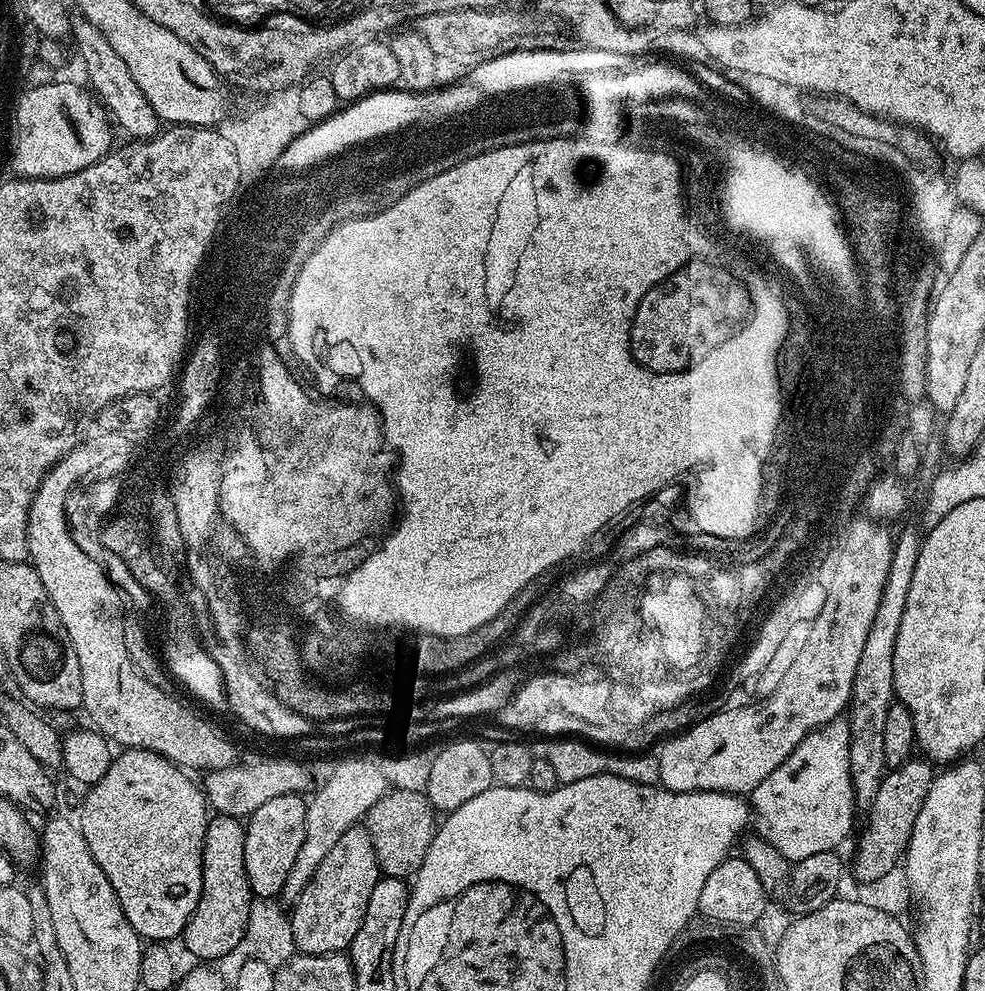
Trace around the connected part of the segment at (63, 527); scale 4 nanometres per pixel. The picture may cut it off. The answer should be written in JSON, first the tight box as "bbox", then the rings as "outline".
{"bbox":[26,431,237,774],"outline":[[[101,431],[93,440],[85,439],[72,448],[42,478],[38,490],[34,494],[34,502],[30,502],[28,521],[26,522],[26,546],[28,560],[36,569],[38,578],[42,578],[42,586],[46,586],[46,594],[58,610],[58,618],[62,618],[62,626],[66,630],[69,642],[74,646],[74,654],[78,654],[78,670],[82,670],[82,705],[92,719],[91,727],[107,738],[113,745],[121,744],[121,749],[141,748],[157,752],[166,757],[172,764],[179,764],[193,773],[207,774],[214,770],[229,768],[237,763],[236,748],[205,718],[188,716],[184,708],[172,704],[156,692],[155,686],[146,686],[136,666],[128,665],[124,640],[120,640],[120,604],[116,604],[116,591],[112,585],[112,576],[104,573],[103,566],[86,551],[79,548],[72,532],[68,529],[68,512],[70,513],[70,489],[73,480],[80,476],[89,479],[91,471],[109,456],[116,456],[126,450],[126,443],[120,436],[110,436]]]}

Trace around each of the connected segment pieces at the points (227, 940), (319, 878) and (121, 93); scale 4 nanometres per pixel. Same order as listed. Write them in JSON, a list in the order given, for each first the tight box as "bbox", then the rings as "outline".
[{"bbox":[182,815,253,962],"outline":[[[213,815],[206,826],[206,838],[204,839],[204,857],[202,858],[202,894],[198,898],[198,906],[194,910],[194,914],[190,918],[190,922],[184,927],[182,933],[182,941],[188,947],[188,952],[192,956],[197,956],[200,962],[219,962],[226,954],[230,954],[230,950],[234,950],[234,946],[238,946],[238,942],[242,942],[242,938],[248,929],[248,919],[250,918],[250,910],[253,902],[252,887],[246,878],[246,858],[244,857],[244,824],[235,816]]]},{"bbox":[290,827,377,956],"outline":[[[359,827],[346,830],[291,905],[290,919],[297,949],[306,956],[351,949],[354,934],[358,934],[358,926],[362,926],[362,918],[366,918],[366,906],[370,906],[370,894],[377,879],[374,846],[362,842]]]},{"bbox":[72,19,162,139],"outline":[[[77,19],[72,26],[72,38],[75,38],[78,52],[82,58],[89,87],[104,104],[111,119],[130,136],[129,139],[148,139],[159,133],[162,122],[154,113],[154,108],[146,99],[146,94],[138,87],[138,82],[131,77],[126,62],[123,61],[106,36],[89,20]]]}]

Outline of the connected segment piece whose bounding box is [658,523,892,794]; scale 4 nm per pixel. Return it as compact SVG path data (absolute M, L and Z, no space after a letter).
M867 523L853 524L851 540L846 542L846 552L841 552L837 556L836 577L834 577L834 590L829 593L828 604L824 607L824 612L820 620L817 620L816 629L812 631L812 640L809 641L805 652L792 664L791 671L788 671L786 678L778 683L779 692L770 694L768 703L763 703L759 708L746 710L744 714L739 713L730 707L725 707L724 712L716 712L713 716L708 716L705 720L697 719L695 723L683 729L679 734L672 734L668 741L658 749L658 770L660 771L660 784L670 789L671 792L731 792L733 794L751 794L758 786L758 782L765 780L769 774L774 774L786 758L806 738L815 728L821 728L826 722L837 719L847 709L849 700L852 699L852 683L854 682L854 670L858 670L858 658L862 658L862 646L866 646L866 634L870 634L870 622L874 622L874 614L878 611L878 602L882 598L882 586L886 586L886 574L890 570L890 558L892 549L888 546L887 537L880 529L872 527Z

